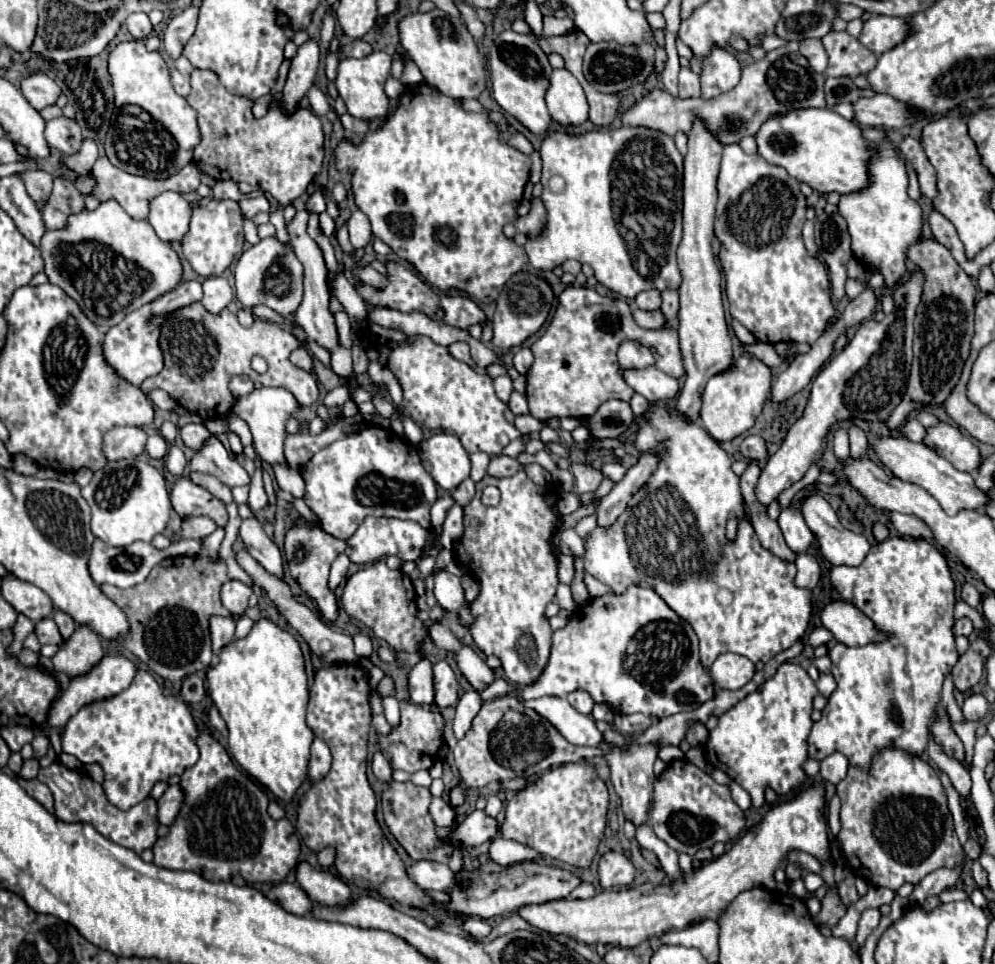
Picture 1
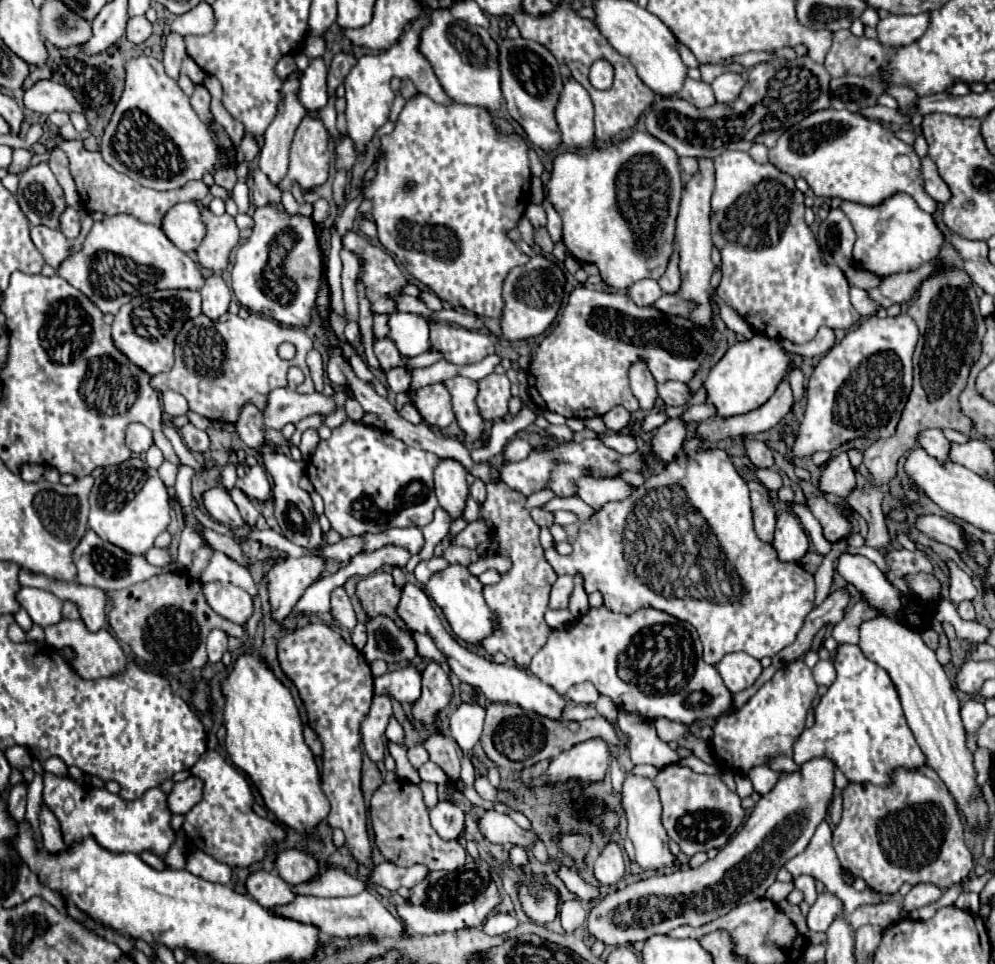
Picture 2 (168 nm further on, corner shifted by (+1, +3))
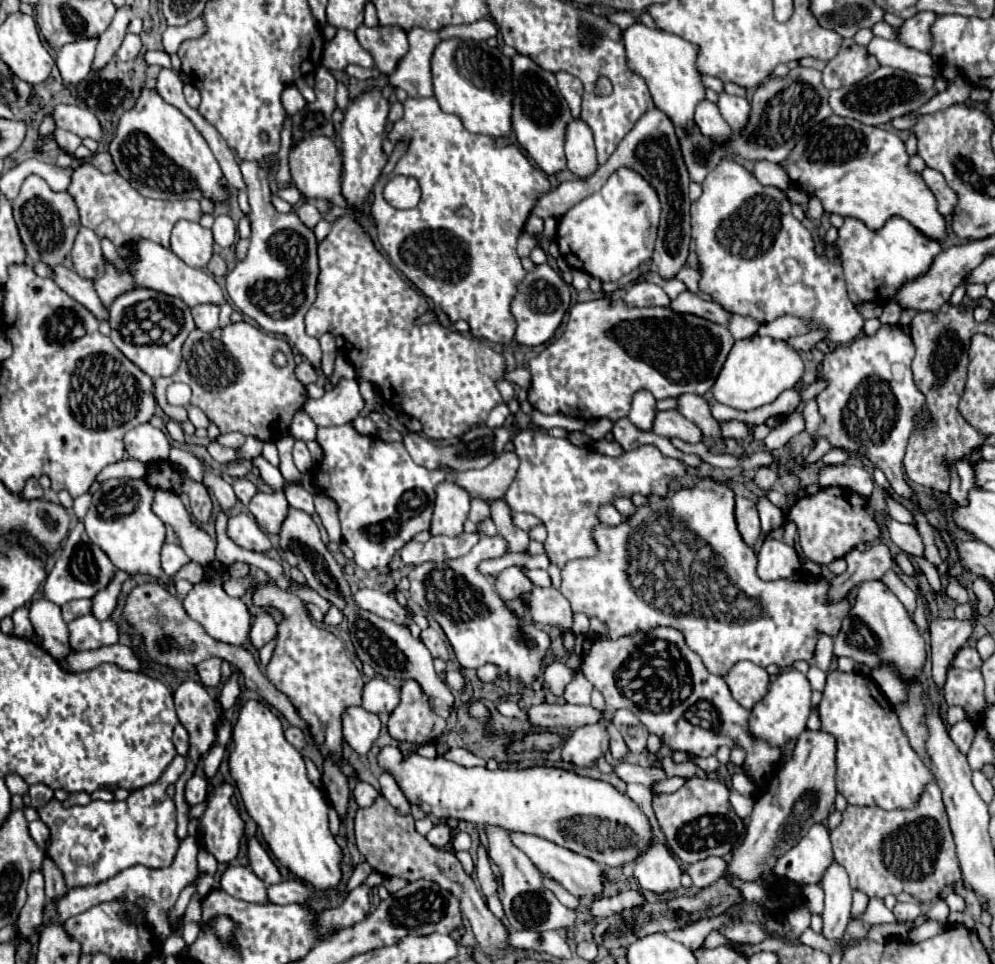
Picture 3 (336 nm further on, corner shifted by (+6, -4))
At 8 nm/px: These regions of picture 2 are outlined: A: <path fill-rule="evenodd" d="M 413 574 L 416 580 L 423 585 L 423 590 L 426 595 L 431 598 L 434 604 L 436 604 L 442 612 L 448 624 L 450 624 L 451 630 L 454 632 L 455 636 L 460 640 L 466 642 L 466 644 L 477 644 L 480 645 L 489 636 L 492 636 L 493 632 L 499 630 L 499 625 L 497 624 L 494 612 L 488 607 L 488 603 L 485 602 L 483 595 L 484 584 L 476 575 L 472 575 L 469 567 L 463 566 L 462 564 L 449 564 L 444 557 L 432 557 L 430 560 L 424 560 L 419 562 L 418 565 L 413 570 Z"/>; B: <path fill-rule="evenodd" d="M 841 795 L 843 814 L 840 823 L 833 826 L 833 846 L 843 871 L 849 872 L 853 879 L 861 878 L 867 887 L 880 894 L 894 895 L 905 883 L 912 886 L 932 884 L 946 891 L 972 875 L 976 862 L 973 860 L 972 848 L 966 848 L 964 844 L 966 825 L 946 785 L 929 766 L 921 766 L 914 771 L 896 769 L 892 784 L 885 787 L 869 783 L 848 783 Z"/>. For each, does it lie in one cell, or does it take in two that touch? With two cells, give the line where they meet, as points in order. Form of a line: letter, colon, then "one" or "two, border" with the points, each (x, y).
A: two, border (449, 565), (436, 571), (425, 582), (425, 585)
B: one

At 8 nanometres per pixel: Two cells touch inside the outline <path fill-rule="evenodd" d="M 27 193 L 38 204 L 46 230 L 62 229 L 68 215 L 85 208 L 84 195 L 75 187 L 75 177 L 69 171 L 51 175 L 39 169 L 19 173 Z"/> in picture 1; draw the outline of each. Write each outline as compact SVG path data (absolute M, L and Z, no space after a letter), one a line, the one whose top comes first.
M35 169L34 171L21 171L19 178L23 180L27 193L29 193L35 204L40 206L47 201L51 194L54 175L46 173L44 170Z
M63 171L59 173L59 175L54 176L51 194L46 202L38 206L38 209L41 212L46 230L54 230L65 227L68 215L81 212L85 206L84 195L75 187L75 177L73 173Z

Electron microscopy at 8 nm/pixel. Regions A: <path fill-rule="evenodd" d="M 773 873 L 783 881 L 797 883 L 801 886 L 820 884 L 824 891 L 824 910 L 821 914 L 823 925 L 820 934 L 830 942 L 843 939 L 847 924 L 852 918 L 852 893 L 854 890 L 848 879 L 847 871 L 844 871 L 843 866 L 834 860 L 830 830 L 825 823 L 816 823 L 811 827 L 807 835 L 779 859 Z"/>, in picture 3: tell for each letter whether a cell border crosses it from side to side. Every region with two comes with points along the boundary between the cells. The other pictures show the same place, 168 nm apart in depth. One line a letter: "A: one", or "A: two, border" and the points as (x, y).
A: two, border (833, 859), (824, 871), (820, 883)

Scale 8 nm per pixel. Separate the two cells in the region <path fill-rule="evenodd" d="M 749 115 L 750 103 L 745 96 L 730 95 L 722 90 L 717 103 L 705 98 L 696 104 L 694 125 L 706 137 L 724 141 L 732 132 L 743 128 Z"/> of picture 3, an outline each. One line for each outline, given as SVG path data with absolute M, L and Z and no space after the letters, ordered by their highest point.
M722 90L718 94L716 105L728 127L731 127L732 132L740 131L744 123L747 123L750 115L750 103L745 96L730 95L730 93Z
M706 98L696 104L694 125L706 137L718 141L724 141L728 139L728 136L732 135L731 127L728 127L727 122L720 115L716 103L712 103Z

